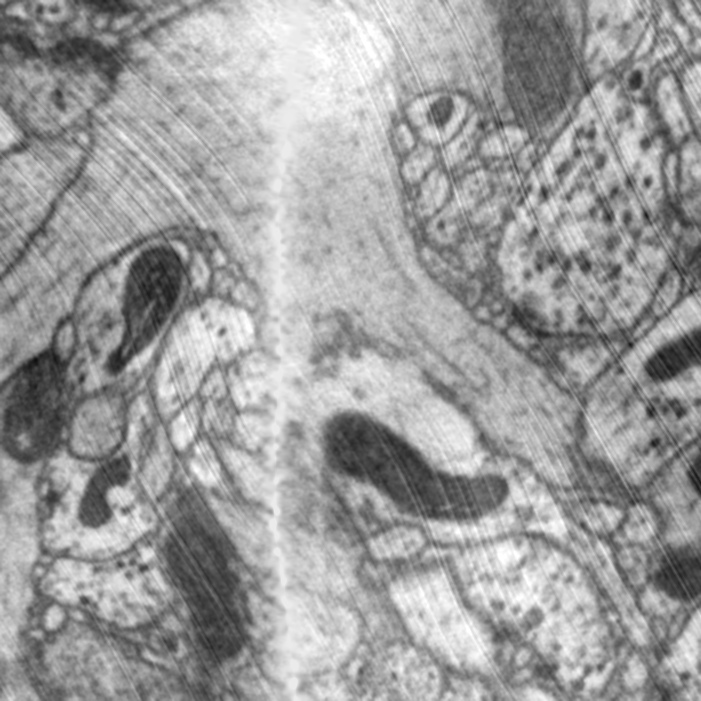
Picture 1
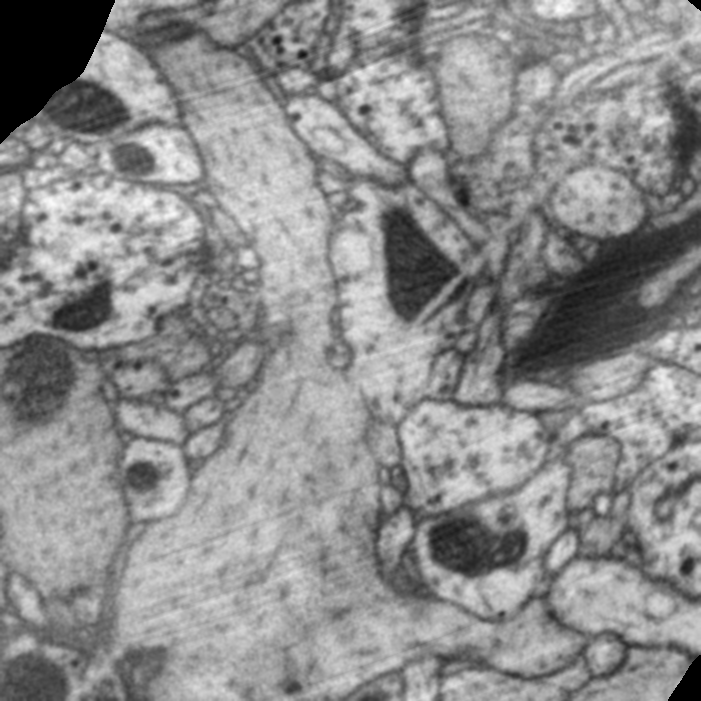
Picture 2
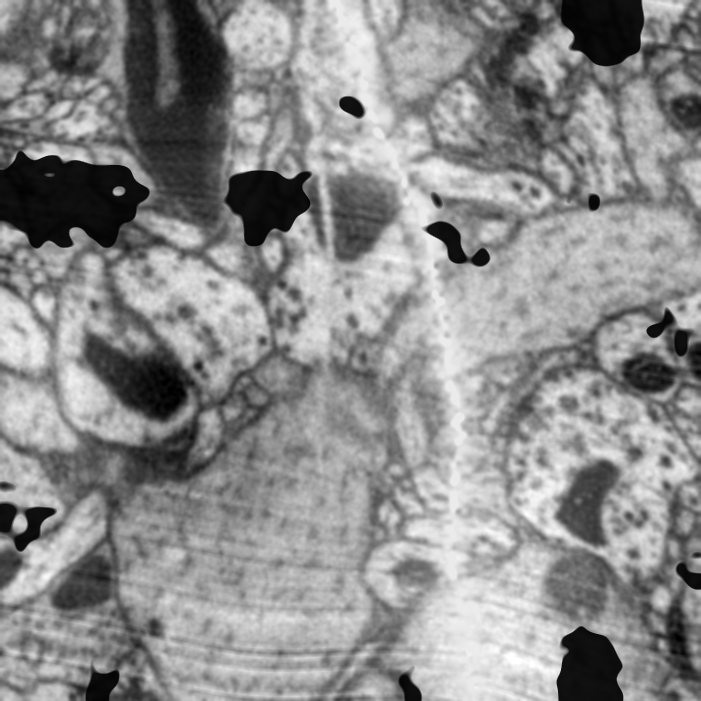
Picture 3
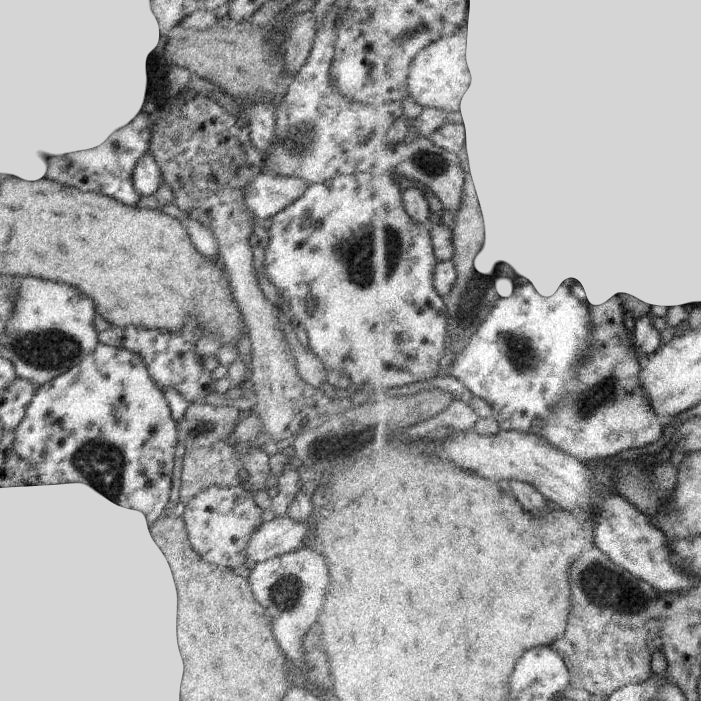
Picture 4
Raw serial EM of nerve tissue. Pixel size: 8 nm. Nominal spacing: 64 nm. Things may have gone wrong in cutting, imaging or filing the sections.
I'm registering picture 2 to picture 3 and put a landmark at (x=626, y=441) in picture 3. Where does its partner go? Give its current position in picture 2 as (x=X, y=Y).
(x=102, y=221)

